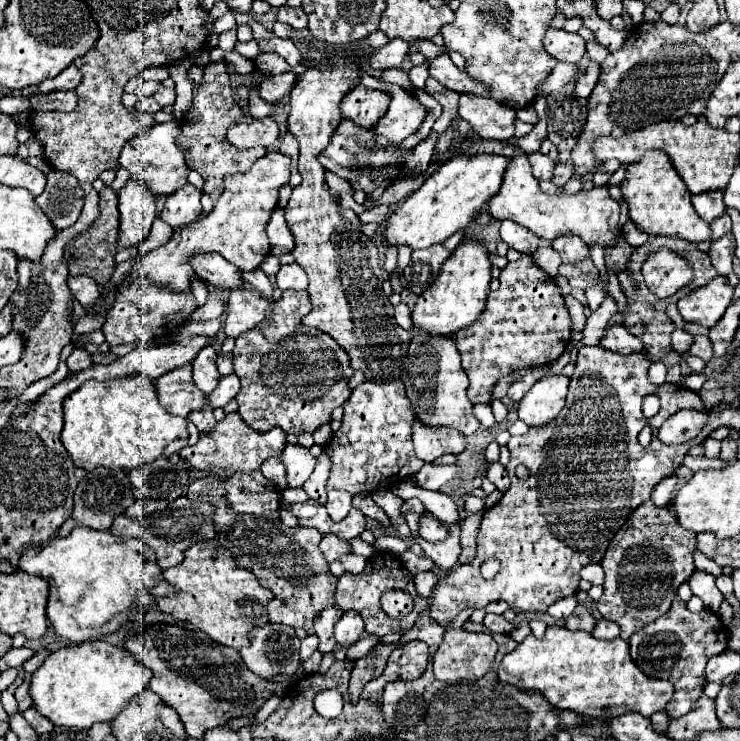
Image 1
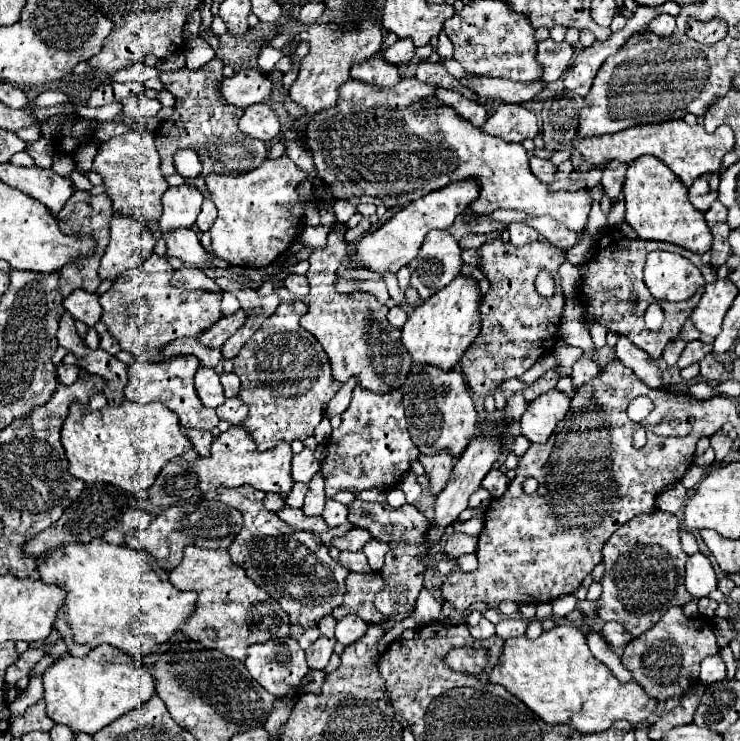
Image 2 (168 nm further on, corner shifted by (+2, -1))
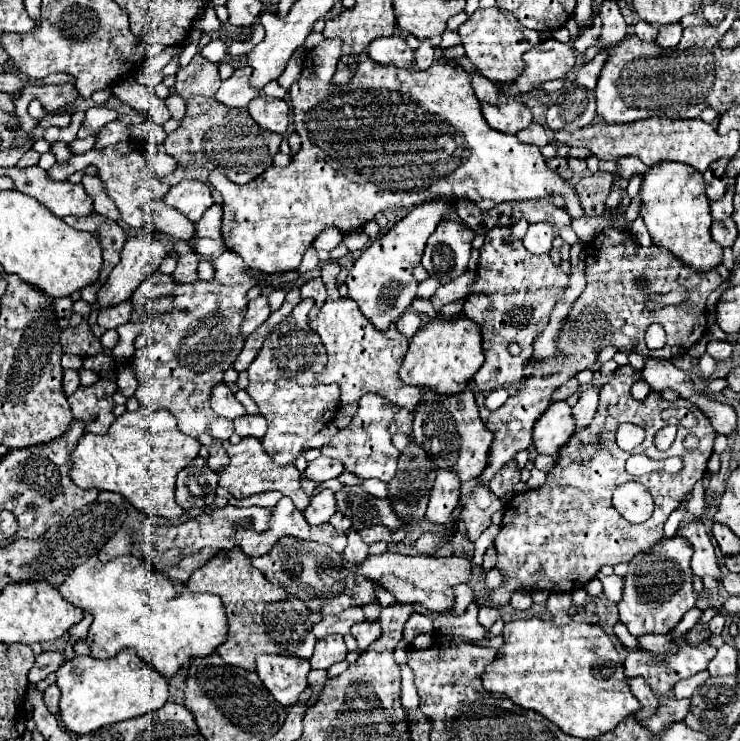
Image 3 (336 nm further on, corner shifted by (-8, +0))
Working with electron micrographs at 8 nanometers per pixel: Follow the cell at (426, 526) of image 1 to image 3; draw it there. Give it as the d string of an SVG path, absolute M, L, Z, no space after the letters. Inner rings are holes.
M343 485L343 489L335 493L335 499L337 511L347 515L353 521L353 529L357 531L371 525L385 525L389 529L399 529L403 525L387 499L377 499L361 487Z

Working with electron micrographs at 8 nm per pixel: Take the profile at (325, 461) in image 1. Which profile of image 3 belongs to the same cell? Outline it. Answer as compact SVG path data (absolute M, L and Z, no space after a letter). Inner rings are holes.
M325 489L319 495L311 497L309 507L305 509L305 519L311 525L321 525L327 523L333 517L333 513L335 513L335 495L333 491Z

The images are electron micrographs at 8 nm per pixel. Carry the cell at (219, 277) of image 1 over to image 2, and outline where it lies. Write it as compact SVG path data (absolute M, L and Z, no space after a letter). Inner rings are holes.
M177 228L165 234L167 240L167 256L179 258L189 266L209 266L213 264L211 254L203 248L199 236L191 228Z

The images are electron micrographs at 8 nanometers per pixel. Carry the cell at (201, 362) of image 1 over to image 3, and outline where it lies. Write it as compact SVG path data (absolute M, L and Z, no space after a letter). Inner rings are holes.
M219 383L219 385L213 389L211 409L213 409L219 417L225 417L225 419L231 419L231 421L245 415L245 407L235 399L235 395L233 395L233 391L229 389L227 383Z

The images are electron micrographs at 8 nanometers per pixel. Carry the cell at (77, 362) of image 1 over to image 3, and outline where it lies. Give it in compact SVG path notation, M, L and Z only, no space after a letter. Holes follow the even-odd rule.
M67 369L63 375L63 393L69 397L77 391L77 387L79 387L79 373Z

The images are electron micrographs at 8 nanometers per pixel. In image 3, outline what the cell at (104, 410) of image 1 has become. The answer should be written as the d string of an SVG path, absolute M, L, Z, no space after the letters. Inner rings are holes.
M137 409L133 413L123 413L113 421L107 435L93 435L85 433L75 451L73 451L73 469L71 479L81 489L99 489L99 491L111 491L119 493L123 499L127 499L135 509L143 511L149 517L165 517L169 521L177 521L183 515L183 509L175 501L175 477L177 473L191 465L191 461L199 455L199 441L193 437L187 437L177 429L175 417L169 411L153 411Z

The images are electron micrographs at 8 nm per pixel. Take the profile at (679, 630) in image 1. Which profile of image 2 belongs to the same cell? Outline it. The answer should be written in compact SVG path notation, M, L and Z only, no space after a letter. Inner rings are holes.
M669 608L665 616L649 628L649 632L633 638L621 656L623 666L633 674L635 682L645 688L645 692L657 700L669 700L685 694L699 680L699 664L705 656L717 654L719 646L711 622L689 620L683 608Z

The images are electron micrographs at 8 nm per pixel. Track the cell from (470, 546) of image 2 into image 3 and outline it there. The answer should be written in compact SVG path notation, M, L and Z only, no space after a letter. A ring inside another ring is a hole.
M475 479L461 485L461 503L461 519L465 523L469 541L475 541L491 525L493 513L503 507L501 499L491 495L489 483L475 483Z

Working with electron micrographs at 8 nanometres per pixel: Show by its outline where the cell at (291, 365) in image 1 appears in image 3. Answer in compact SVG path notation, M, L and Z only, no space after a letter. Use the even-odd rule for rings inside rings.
M303 299L291 315L273 331L255 361L249 367L247 393L259 405L261 415L267 419L269 429L263 437L263 447L277 465L293 463L303 449L303 443L331 423L339 409L339 387L321 385L317 373L325 369L325 347L315 331L309 327L309 311L313 301Z

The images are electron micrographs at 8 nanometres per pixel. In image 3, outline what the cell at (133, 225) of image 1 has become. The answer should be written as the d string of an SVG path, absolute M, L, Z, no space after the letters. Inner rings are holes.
M137 235L127 239L123 251L121 251L121 261L117 263L117 267L111 271L107 283L97 291L97 309L105 309L105 307L115 307L123 301L129 301L133 291L139 287L139 283L143 283L143 279L147 279L147 275L151 275L161 261L165 259L167 249L163 243L155 241L149 235Z

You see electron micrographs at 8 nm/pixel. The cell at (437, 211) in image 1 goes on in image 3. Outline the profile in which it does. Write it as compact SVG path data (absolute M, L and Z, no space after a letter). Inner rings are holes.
M431 201L415 207L405 219L395 223L391 231L375 239L353 263L345 281L349 287L349 299L357 301L363 317L367 317L377 327L377 331L387 331L387 327L395 323L415 299L419 283L411 271L421 263L427 235L435 231L437 223L449 213L451 207L451 203L443 201Z

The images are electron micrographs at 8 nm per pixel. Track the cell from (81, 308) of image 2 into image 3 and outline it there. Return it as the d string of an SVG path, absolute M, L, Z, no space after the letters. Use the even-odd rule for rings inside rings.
M129 301L121 303L117 307L101 309L99 317L97 317L97 323L105 329L117 329L119 325L125 325L125 323L131 321L131 311L133 311L133 305Z

